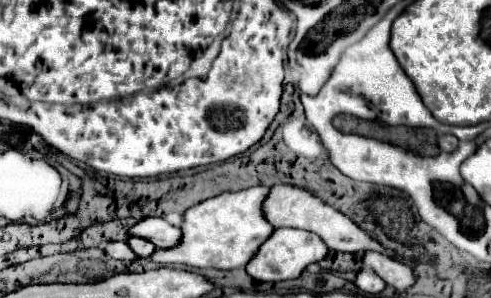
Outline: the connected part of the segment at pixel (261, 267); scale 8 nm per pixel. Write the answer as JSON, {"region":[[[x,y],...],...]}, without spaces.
{"region":[[[274,229],[274,233],[260,245],[254,257],[246,263],[246,271],[256,281],[286,281],[296,279],[304,271],[306,265],[318,263],[326,257],[328,249],[322,245],[322,239],[310,231],[302,229]]]}

